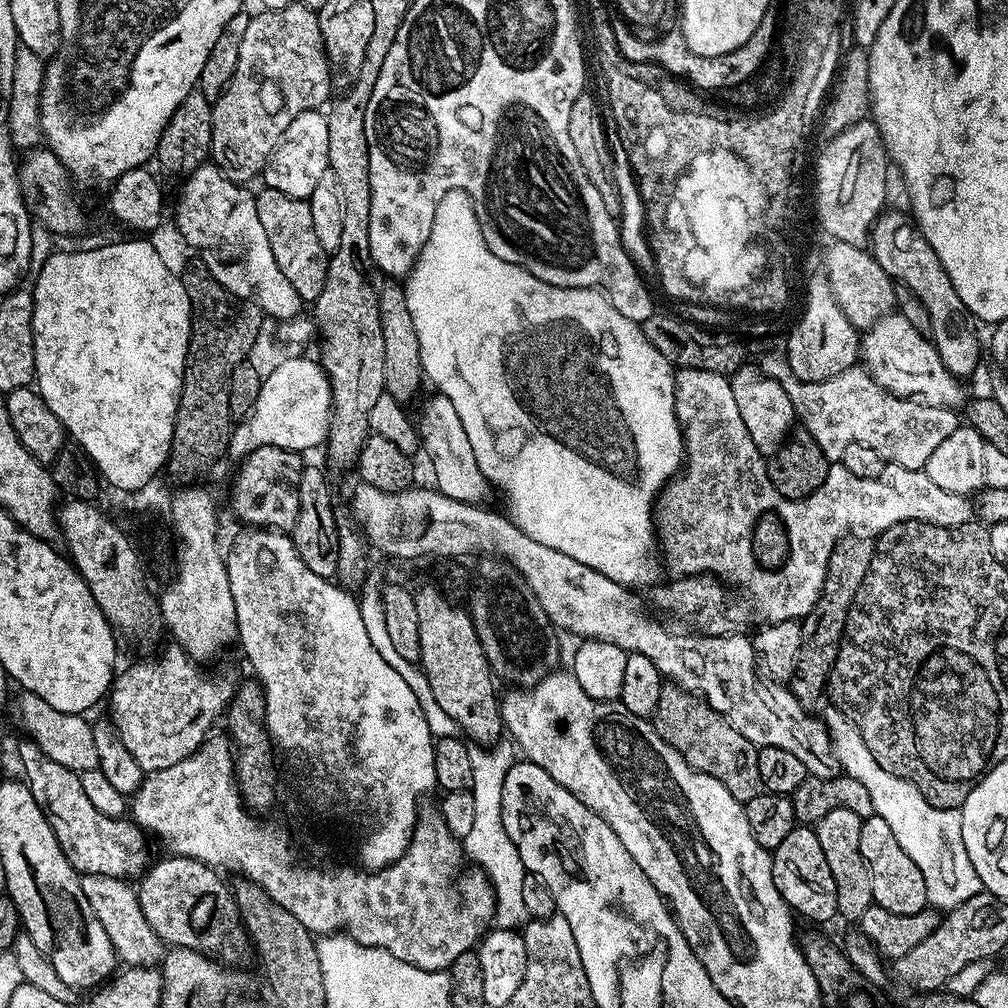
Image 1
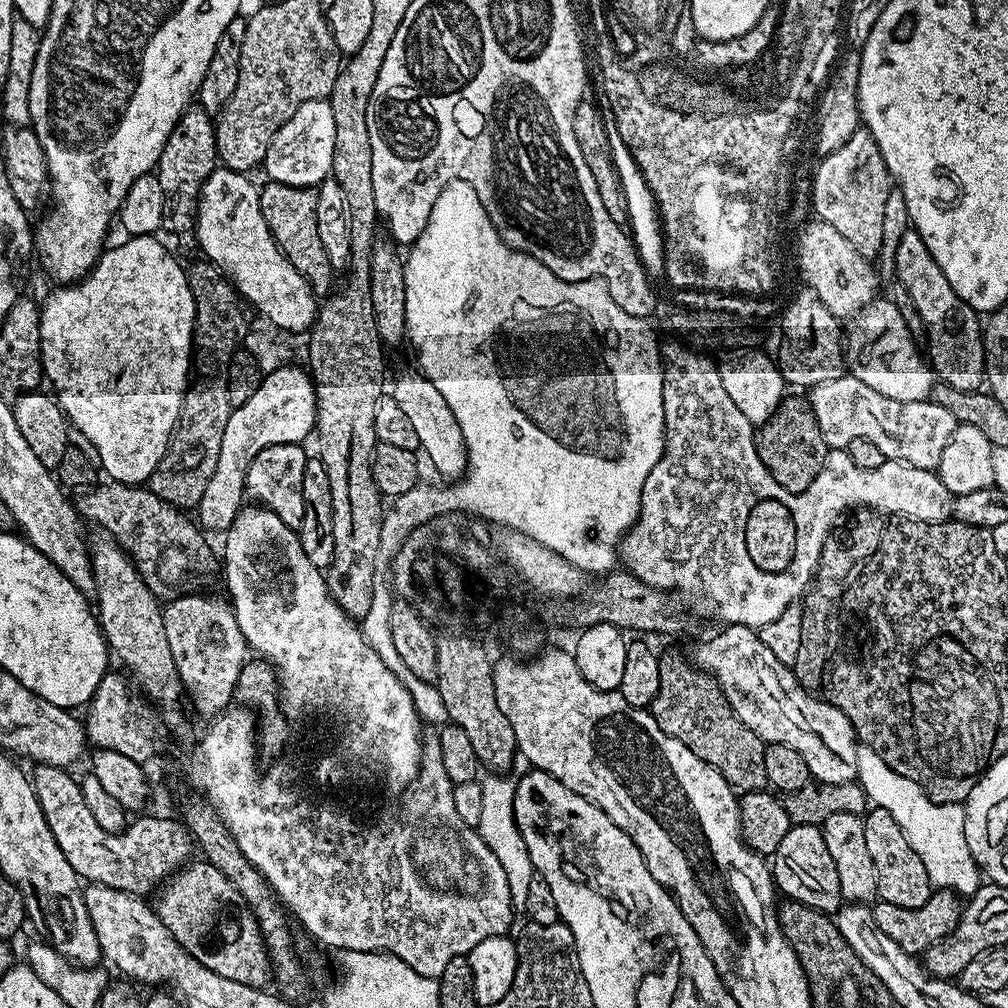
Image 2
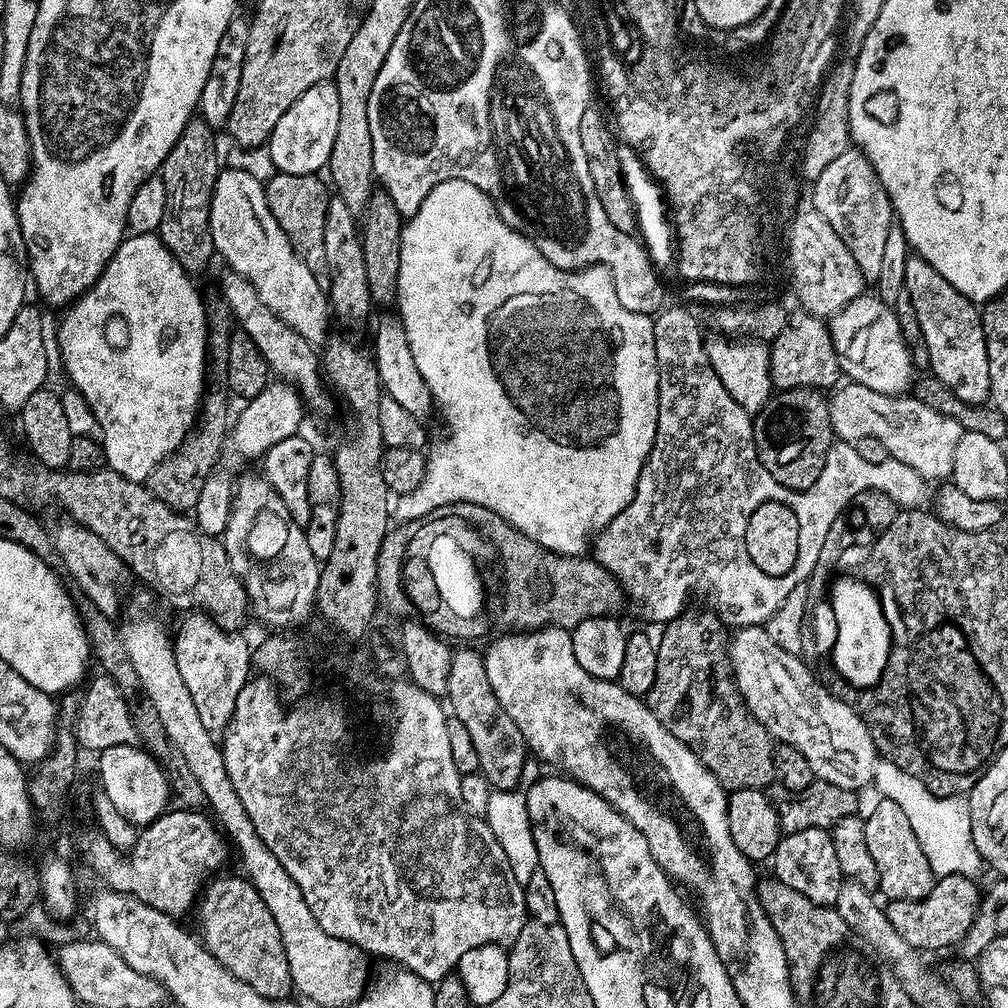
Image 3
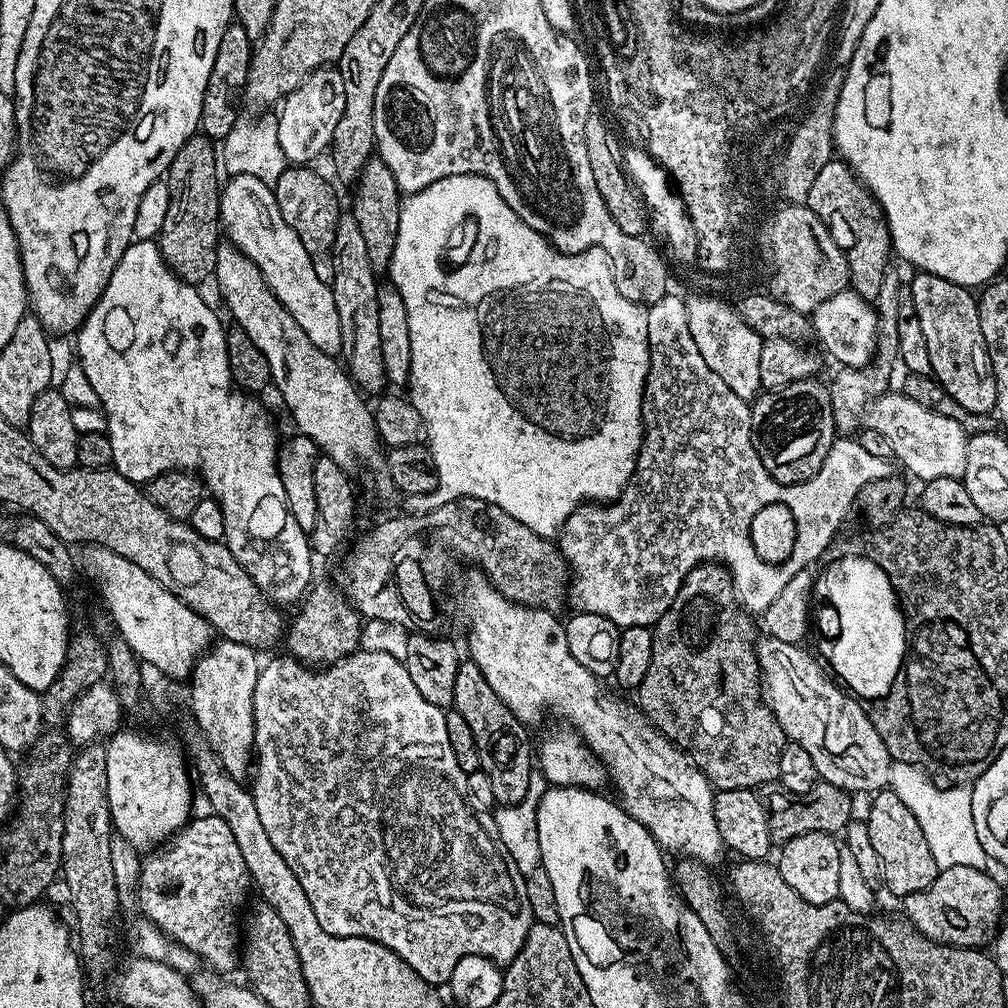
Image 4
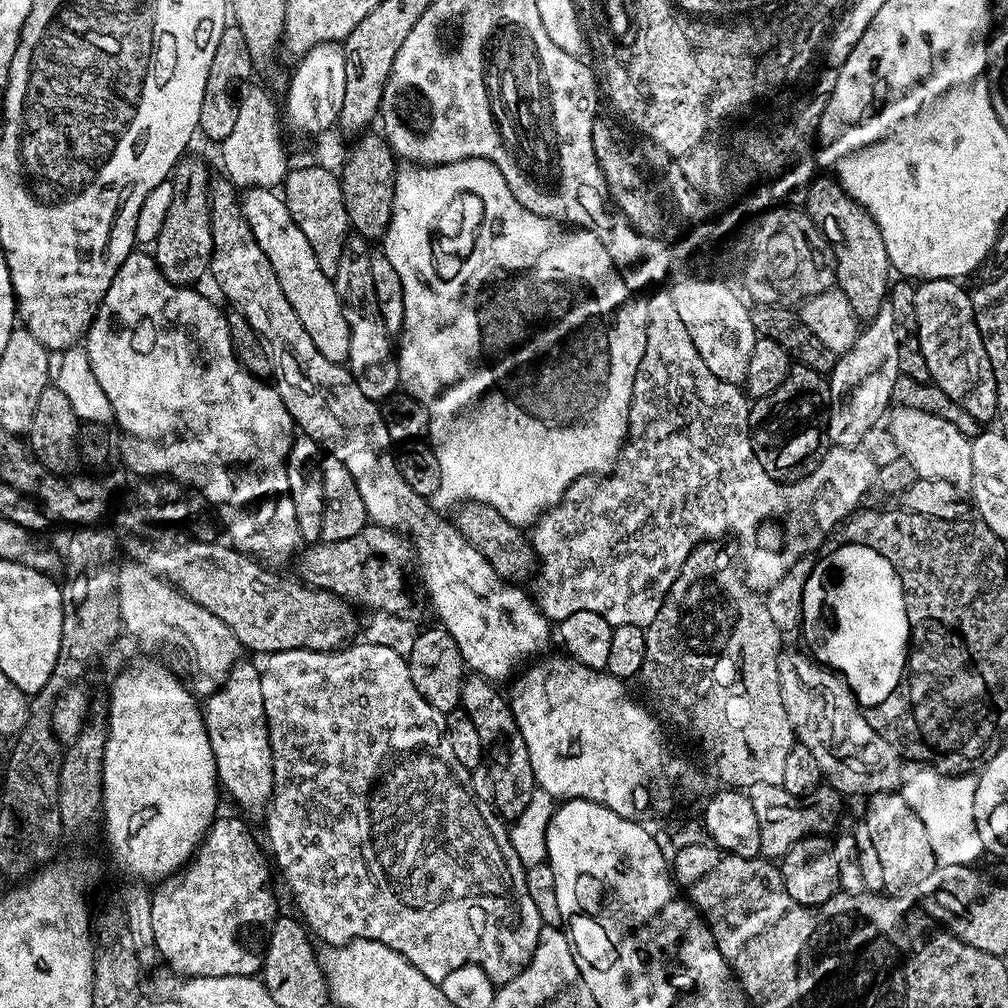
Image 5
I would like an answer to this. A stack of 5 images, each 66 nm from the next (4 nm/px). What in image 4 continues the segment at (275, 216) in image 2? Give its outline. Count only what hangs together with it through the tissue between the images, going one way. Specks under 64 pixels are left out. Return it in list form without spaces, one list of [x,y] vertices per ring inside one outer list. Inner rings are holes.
[[[312,166],[285,167],[284,173],[276,180],[274,191],[278,210],[282,210],[282,218],[286,218],[286,226],[290,226],[294,234],[302,238],[302,246],[306,246],[306,254],[310,254],[310,262],[314,262],[314,274],[318,274],[318,278],[322,278],[322,282],[330,286],[334,282],[334,258],[332,257],[334,234],[342,215],[342,209],[340,209],[340,200],[336,197],[335,190],[328,185],[327,178],[319,176],[314,169],[315,167]]]

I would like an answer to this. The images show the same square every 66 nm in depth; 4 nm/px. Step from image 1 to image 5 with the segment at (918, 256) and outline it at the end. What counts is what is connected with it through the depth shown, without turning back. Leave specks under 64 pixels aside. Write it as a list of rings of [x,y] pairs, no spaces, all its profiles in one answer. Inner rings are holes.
[[[922,280],[915,285],[919,352],[926,358],[931,383],[946,390],[946,394],[974,418],[981,422],[995,421],[998,416],[998,390],[994,370],[974,318],[969,289],[964,289],[960,284],[963,283],[956,280]]]

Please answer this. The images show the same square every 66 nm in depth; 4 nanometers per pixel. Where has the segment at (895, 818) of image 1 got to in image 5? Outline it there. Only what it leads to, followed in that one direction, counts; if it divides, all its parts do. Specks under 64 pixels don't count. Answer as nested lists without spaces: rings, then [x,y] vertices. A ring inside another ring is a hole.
[[[908,762],[901,770],[900,788],[914,814],[922,818],[926,834],[930,834],[930,850],[934,850],[937,865],[975,865],[986,849],[978,834],[974,818],[974,794],[977,777],[972,774],[945,774],[931,764]]]

